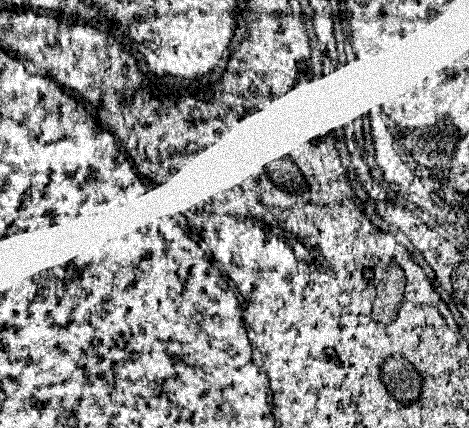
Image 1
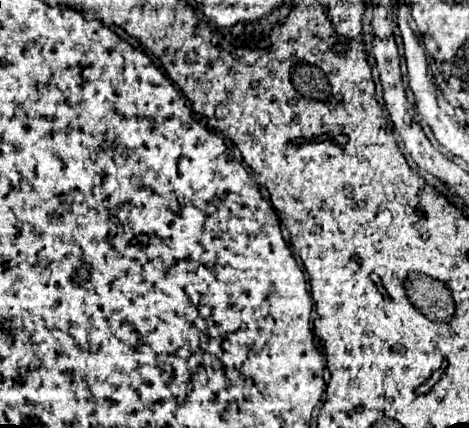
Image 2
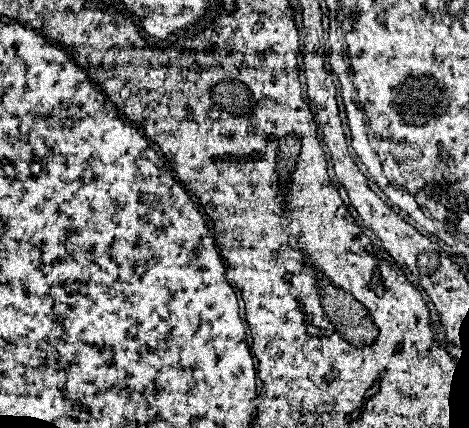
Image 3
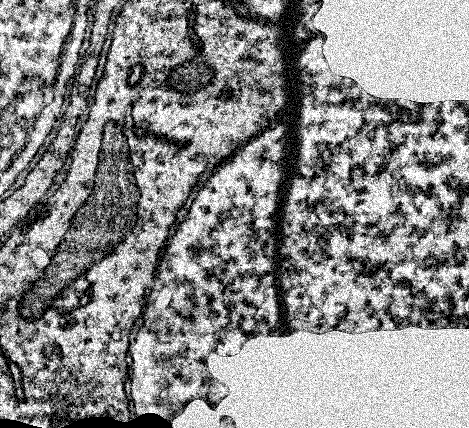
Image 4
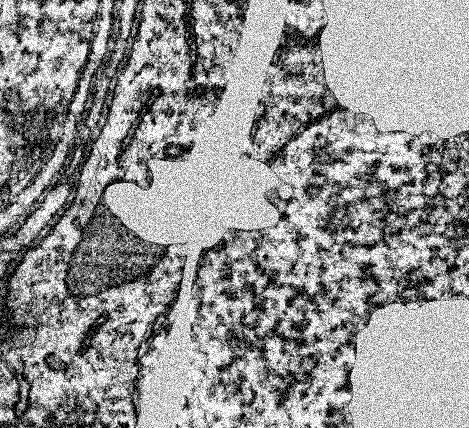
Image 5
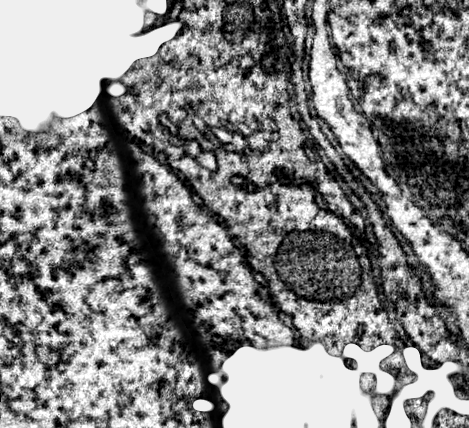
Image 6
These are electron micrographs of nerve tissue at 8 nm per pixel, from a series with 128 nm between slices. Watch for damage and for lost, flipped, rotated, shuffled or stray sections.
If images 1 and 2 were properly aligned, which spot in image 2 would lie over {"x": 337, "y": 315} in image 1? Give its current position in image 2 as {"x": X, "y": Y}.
{"x": 373, "y": 231}

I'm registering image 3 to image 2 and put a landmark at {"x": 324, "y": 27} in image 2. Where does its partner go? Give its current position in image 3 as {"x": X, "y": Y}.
{"x": 264, "y": 52}

